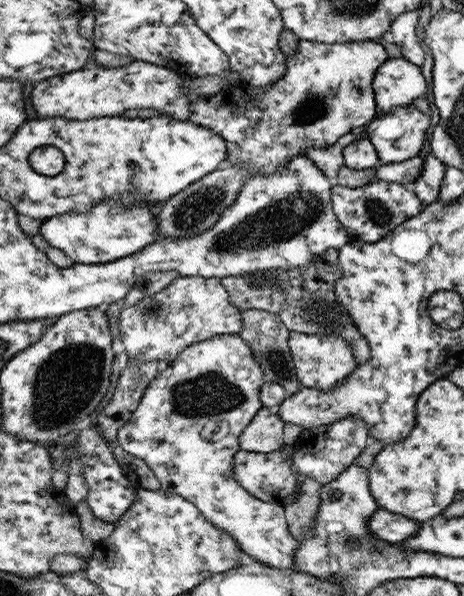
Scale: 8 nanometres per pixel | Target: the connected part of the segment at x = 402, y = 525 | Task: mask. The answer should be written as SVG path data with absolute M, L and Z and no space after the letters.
M379 509L373 518L369 518L369 531L379 540L398 544L401 541L414 537L421 530L421 523L408 517Z

